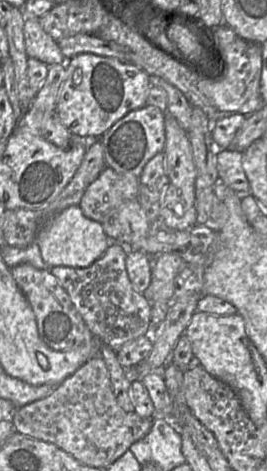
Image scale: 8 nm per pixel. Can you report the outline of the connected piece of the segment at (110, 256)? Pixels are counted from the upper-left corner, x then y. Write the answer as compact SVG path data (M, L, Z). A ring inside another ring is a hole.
M112 241L105 253L88 267L50 268L92 334L116 351L124 343L152 332L152 303L132 285L126 269L127 254L126 246Z

